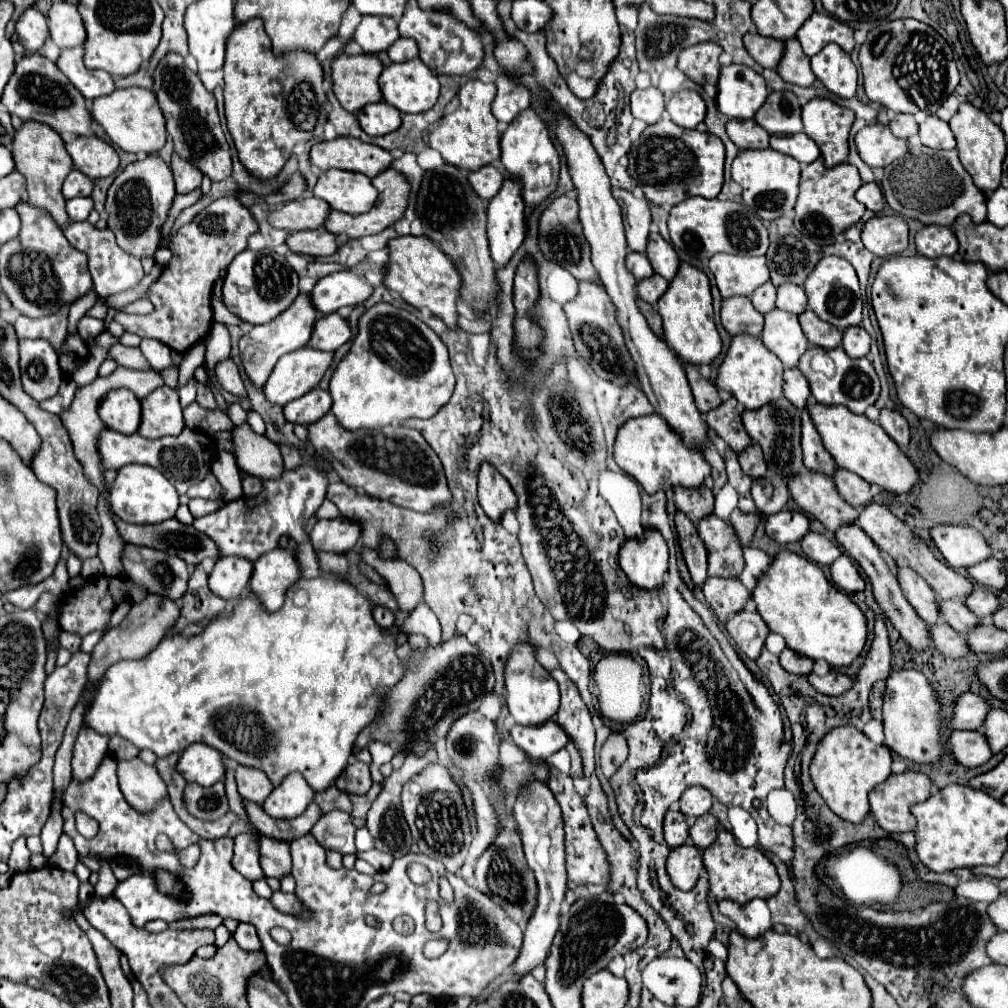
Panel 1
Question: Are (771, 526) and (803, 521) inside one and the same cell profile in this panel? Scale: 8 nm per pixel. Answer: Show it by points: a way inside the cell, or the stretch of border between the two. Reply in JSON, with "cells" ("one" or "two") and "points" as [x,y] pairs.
{"cells":"one","points":[[781,527]]}

